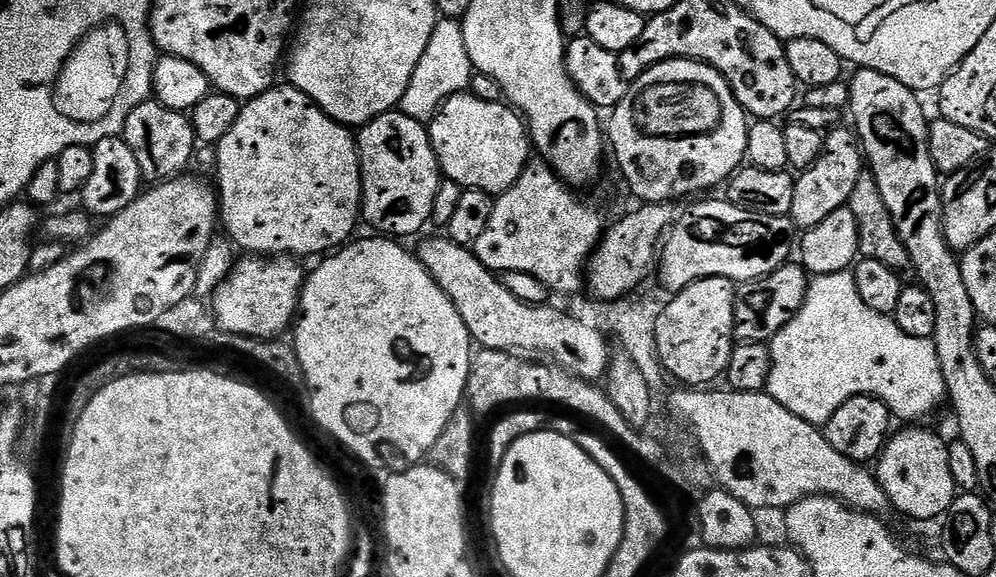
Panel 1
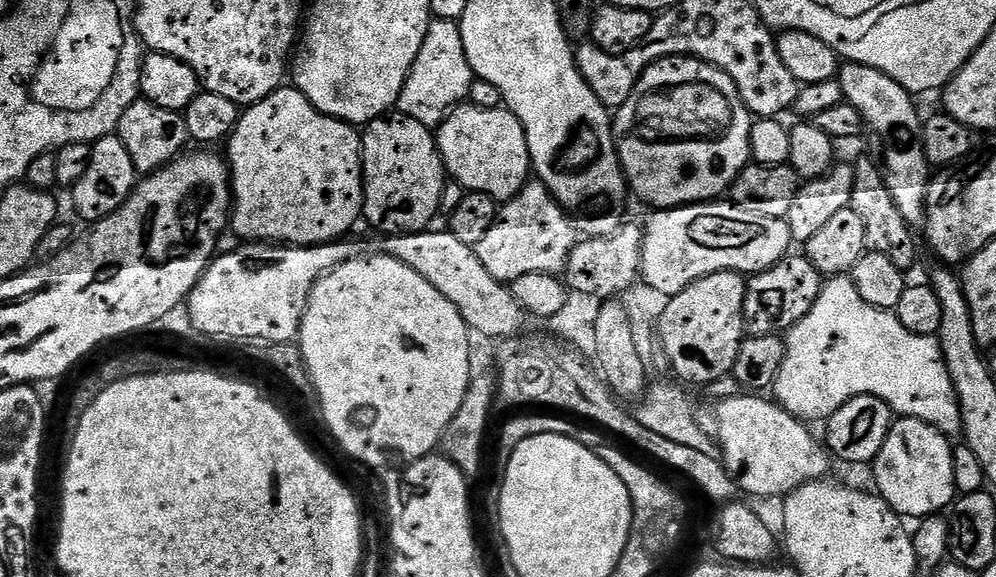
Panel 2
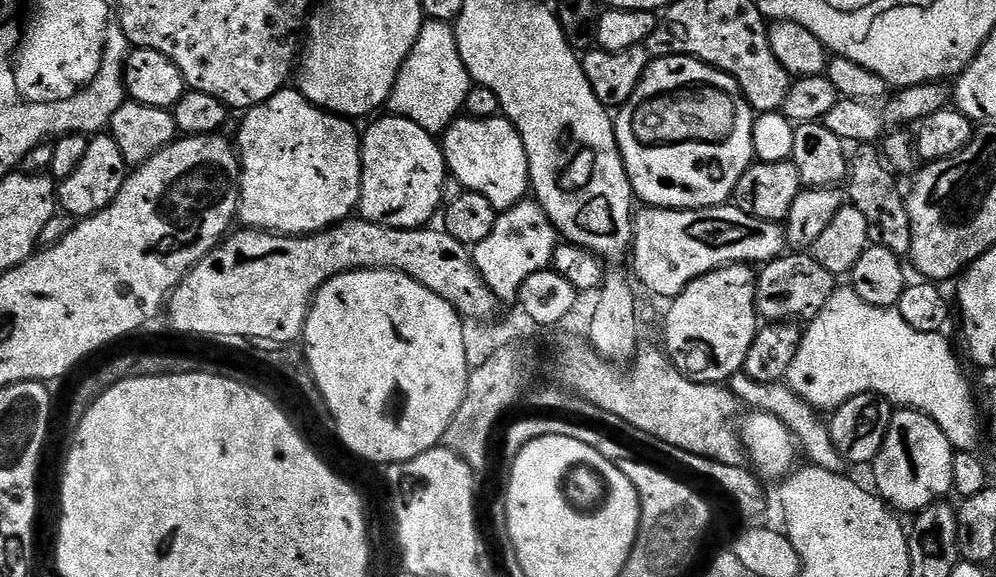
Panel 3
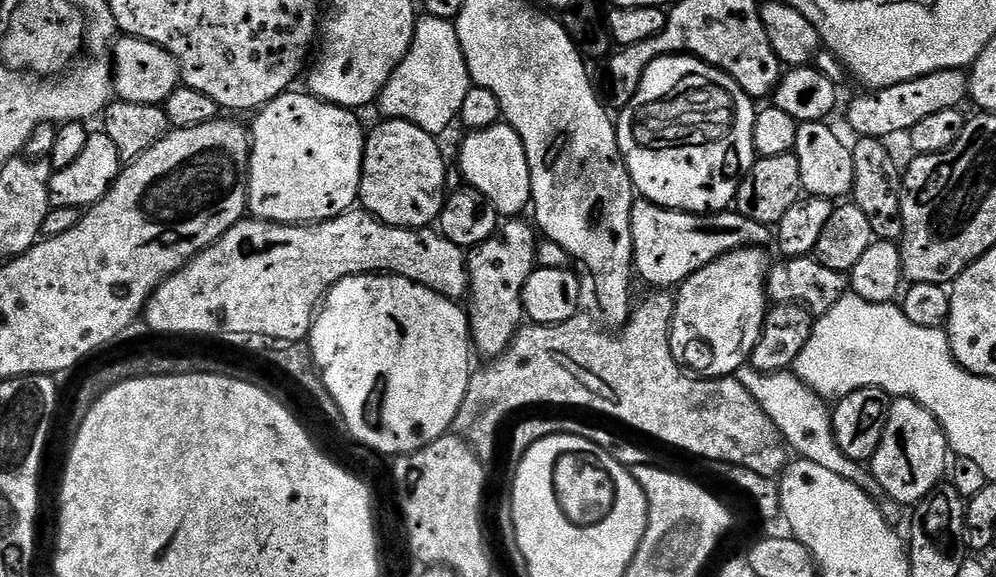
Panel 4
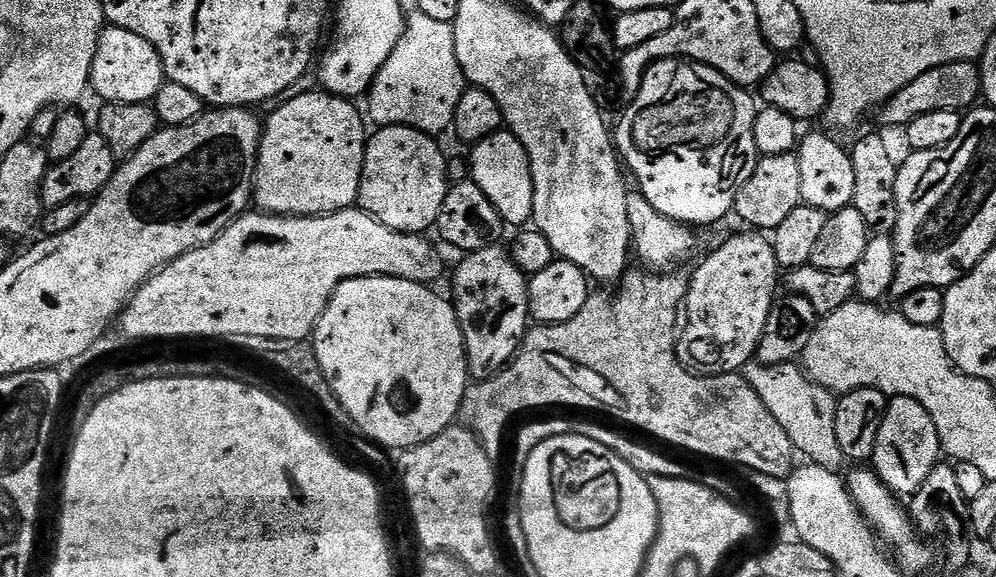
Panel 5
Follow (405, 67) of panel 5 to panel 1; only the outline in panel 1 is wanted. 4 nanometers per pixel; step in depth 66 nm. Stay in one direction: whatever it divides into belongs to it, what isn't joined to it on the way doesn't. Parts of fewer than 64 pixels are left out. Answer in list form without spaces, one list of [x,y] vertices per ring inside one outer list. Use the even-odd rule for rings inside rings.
[[[437,19],[434,34],[430,34],[430,43],[422,53],[418,66],[414,66],[414,78],[410,78],[406,94],[402,94],[399,111],[421,122],[431,121],[451,96],[459,96],[469,91],[473,75],[470,54],[466,54],[463,23],[459,20]]]

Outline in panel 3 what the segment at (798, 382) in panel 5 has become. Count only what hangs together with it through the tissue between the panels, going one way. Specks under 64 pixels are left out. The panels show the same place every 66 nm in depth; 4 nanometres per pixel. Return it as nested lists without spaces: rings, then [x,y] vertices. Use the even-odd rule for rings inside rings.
[[[743,371],[736,372],[731,376],[728,381],[728,387],[731,389],[732,393],[735,394],[736,398],[744,405],[748,404],[747,407],[754,409],[755,411],[770,413],[770,415],[777,417],[787,428],[792,432],[792,436],[795,437],[797,445],[800,447],[801,453],[806,454],[807,460],[811,465],[817,468],[828,470],[830,473],[838,473],[843,475],[848,468],[845,460],[837,452],[837,448],[832,444],[832,436],[827,430],[827,425],[825,423],[819,424],[818,416],[819,413],[809,404],[801,399],[799,395],[788,388],[787,385],[783,383],[778,384],[762,384],[754,382],[749,378],[748,375],[744,374]]]

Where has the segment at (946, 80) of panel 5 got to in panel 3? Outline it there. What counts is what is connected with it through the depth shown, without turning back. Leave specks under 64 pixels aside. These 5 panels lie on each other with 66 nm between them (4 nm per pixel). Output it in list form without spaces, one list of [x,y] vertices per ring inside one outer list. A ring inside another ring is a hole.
[[[944,82],[919,84],[893,91],[884,102],[884,105],[880,105],[880,102],[871,100],[837,98],[833,108],[825,114],[822,122],[826,126],[826,130],[830,130],[830,134],[834,134],[839,140],[845,142],[853,140],[853,145],[856,146],[876,144],[885,139],[884,127],[892,128],[895,124],[915,126],[920,123],[922,118],[930,118],[930,114],[938,114],[938,110],[949,107],[950,88]]]

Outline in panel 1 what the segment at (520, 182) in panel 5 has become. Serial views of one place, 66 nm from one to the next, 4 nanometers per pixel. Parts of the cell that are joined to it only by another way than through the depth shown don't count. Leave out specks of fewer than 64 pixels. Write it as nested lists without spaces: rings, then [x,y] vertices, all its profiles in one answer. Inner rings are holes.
[[[471,94],[451,96],[440,108],[440,111],[432,117],[428,128],[428,137],[436,151],[436,157],[440,163],[440,171],[447,179],[459,184],[467,190],[477,188],[483,192],[489,192],[493,198],[502,195],[522,174],[522,170],[530,162],[530,137],[525,121],[519,112],[507,103],[482,102],[482,98]]]

